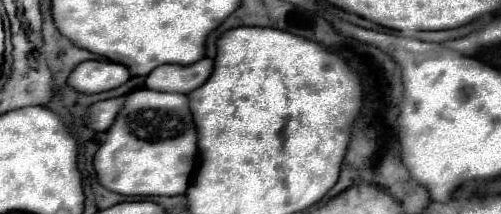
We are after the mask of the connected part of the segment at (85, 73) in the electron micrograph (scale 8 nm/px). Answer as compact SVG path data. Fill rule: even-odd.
M86 61L74 67L68 77L68 85L80 93L102 93L124 85L130 73L124 65L112 61Z

